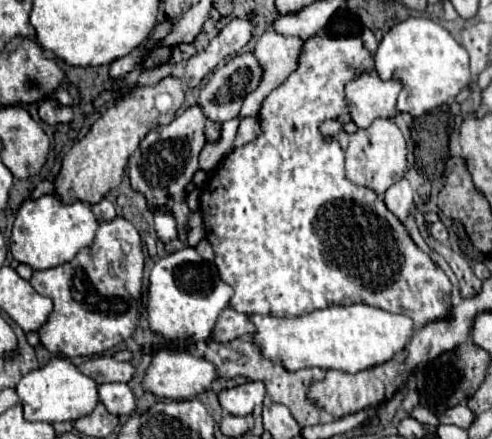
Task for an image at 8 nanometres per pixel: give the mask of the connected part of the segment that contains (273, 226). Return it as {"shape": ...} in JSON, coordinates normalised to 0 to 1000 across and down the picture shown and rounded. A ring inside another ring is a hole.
{"shape":[[[642,77],[638,87],[618,91],[614,118],[606,132],[602,159],[565,196],[557,200],[533,232],[524,273],[533,305],[524,305],[512,323],[476,337],[455,364],[447,364],[443,383],[423,401],[419,424],[407,437],[407,478],[411,478],[411,501],[419,519],[419,547],[431,556],[435,579],[439,579],[439,610],[447,633],[476,656],[476,674],[467,679],[467,697],[480,711],[496,715],[565,715],[565,720],[614,720],[646,702],[667,702],[667,697],[707,697],[707,692],[748,692],[756,702],[776,702],[785,711],[809,711],[821,720],[833,720],[841,733],[841,747],[858,747],[874,733],[886,729],[907,729],[915,724],[919,697],[919,647],[902,615],[874,592],[870,579],[862,579],[841,547],[833,542],[829,524],[821,510],[785,474],[776,446],[768,446],[752,428],[736,428],[720,415],[711,415],[699,396],[699,346],[687,333],[683,319],[663,319],[663,310],[650,301],[650,282],[667,269],[687,269],[707,255],[707,228],[699,219],[699,196],[703,187],[715,187],[732,178],[744,164],[760,164],[760,128],[744,114],[740,96],[732,82],[695,82],[695,87],[675,87],[667,77]]]}

